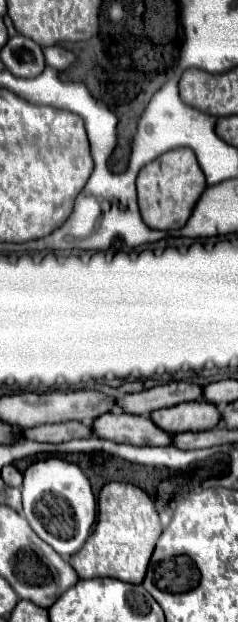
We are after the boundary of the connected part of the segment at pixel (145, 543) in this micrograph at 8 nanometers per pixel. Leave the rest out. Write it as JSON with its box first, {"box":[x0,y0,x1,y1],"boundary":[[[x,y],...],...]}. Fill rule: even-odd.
{"box":[69,481,163,585],"boundary":[[[111,481],[99,493],[99,517],[93,535],[87,539],[83,551],[73,555],[69,563],[81,579],[117,577],[125,583],[141,585],[161,531],[163,525],[159,521],[155,501],[131,483]]]}

